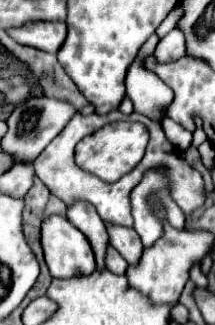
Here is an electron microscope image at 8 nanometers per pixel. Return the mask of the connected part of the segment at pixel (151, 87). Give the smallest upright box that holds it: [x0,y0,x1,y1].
[126,39,174,121]

